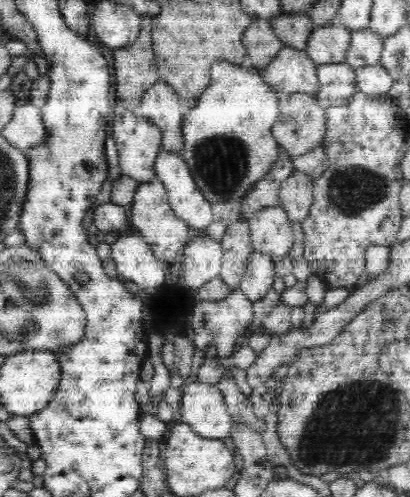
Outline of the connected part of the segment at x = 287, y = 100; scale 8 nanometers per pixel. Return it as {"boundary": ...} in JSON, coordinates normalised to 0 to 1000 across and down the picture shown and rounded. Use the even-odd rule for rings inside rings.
{"boundary":[[[720,187],[680,199],[680,241],[666,249],[661,268],[707,318],[746,310],[756,300],[780,296],[795,270],[795,219],[778,213],[773,195],[761,187]]]}

